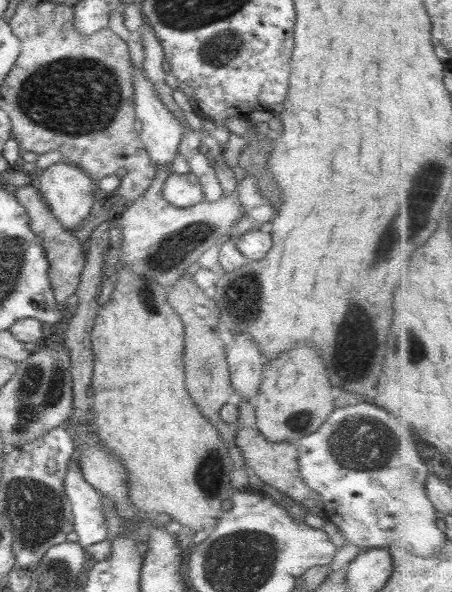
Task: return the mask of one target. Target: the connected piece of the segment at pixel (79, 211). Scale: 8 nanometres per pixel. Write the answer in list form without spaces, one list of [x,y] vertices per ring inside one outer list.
[[[60,160],[57,163],[50,165],[44,170],[36,174],[38,179],[39,193],[43,200],[51,208],[54,216],[68,229],[70,232],[76,232],[76,227],[85,219],[92,204],[94,204],[94,192],[97,189],[96,182],[86,173],[83,173],[78,167],[70,164],[65,160]]]

